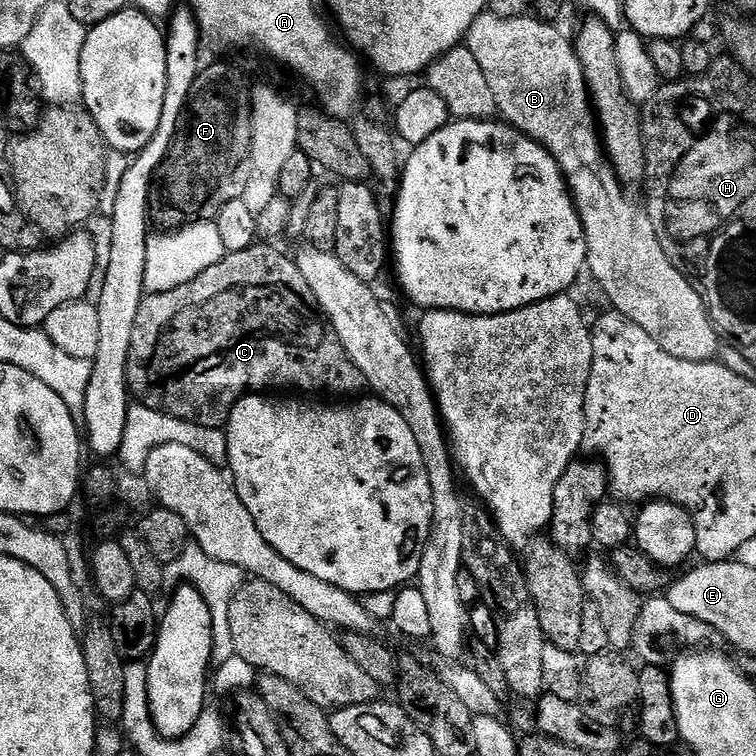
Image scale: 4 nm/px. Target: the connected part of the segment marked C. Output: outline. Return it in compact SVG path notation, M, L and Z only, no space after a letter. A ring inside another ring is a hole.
M261 242L252 243L248 249L238 250L237 252L229 252L223 256L218 262L214 262L214 266L210 266L210 270L202 270L202 274L198 274L198 278L194 278L190 282L186 282L182 286L178 286L174 290L166 290L165 292L154 292L145 295L142 306L138 306L138 318L134 322L134 338L130 338L130 354L128 355L128 390L134 397L135 403L143 404L152 412L160 412L166 418L172 416L176 420L185 420L188 424L197 424L200 428L220 428L223 429L228 423L228 415L232 412L232 407L238 403L243 396L249 394L264 394L269 390L267 388L288 388L293 384L296 388L301 388L304 392L329 392L332 396L344 396L340 398L352 398L357 394L355 392L365 391L368 383L363 374L358 370L358 366L354 366L354 362L350 358L350 354L346 354L346 350L342 346L342 342L338 338L338 334L334 334L334 326L324 317L324 311L318 306L318 298L314 298L314 290L310 290L310 286L306 286L306 278L302 278L302 270L298 270L295 259L291 255L283 256L276 248L271 248L268 244Z

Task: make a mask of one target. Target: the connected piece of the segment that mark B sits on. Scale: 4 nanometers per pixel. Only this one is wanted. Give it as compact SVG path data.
M486 10L470 26L466 47L474 58L478 58L482 74L486 74L486 82L494 93L497 113L513 128L525 132L531 140L542 145L554 162L558 162L568 181L568 191L572 194L586 234L587 271L592 271L593 278L604 287L611 307L627 320L642 326L642 330L646 330L646 334L650 334L650 338L654 338L654 342L658 342L666 354L674 354L674 358L682 358L686 362L712 360L721 337L708 314L708 307L704 305L704 297L685 273L668 263L668 255L662 248L662 242L658 242L658 234L654 230L654 222L650 222L647 207L643 203L635 204L628 197L624 189L627 187L608 161L576 45L556 27L555 23L532 14L502 18Z

